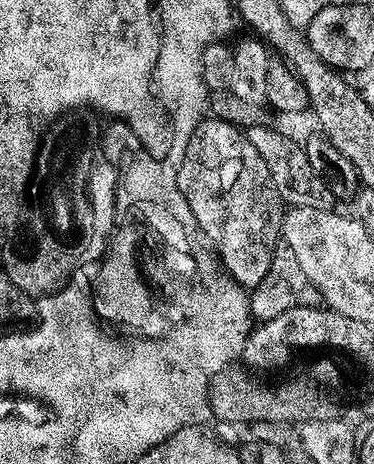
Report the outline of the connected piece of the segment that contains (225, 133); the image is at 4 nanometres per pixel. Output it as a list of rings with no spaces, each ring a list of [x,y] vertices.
[[[206,117],[199,128],[191,132],[191,140],[188,141],[187,152],[178,172],[177,190],[187,200],[224,269],[242,286],[257,286],[259,280],[267,276],[267,268],[271,268],[271,256],[283,234],[283,199],[275,188],[267,160],[259,156],[248,133],[242,127],[232,126],[230,122]]]

